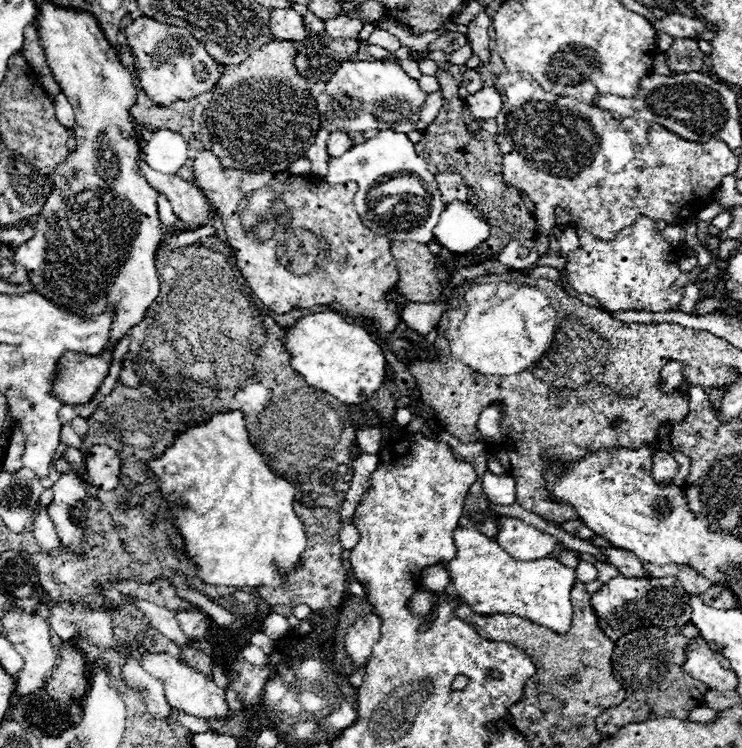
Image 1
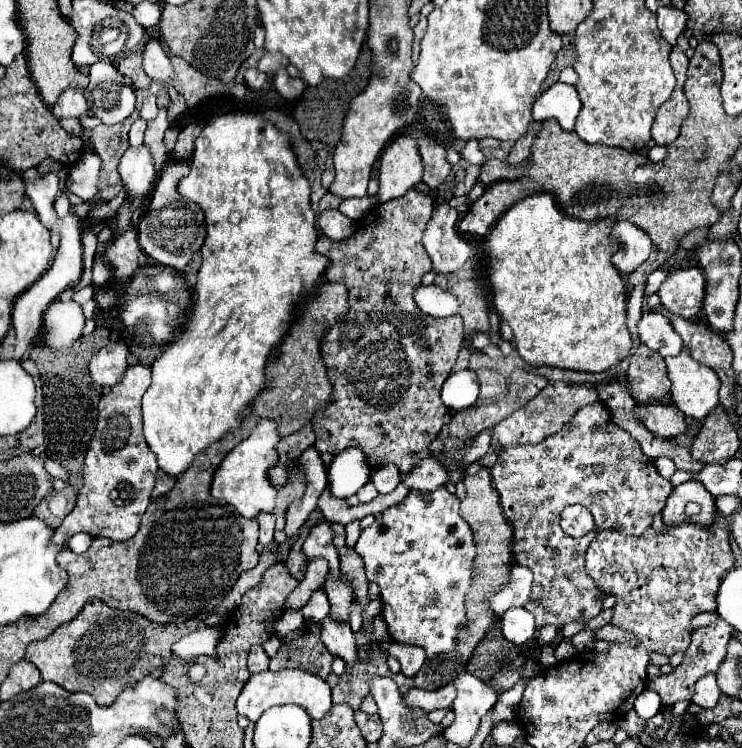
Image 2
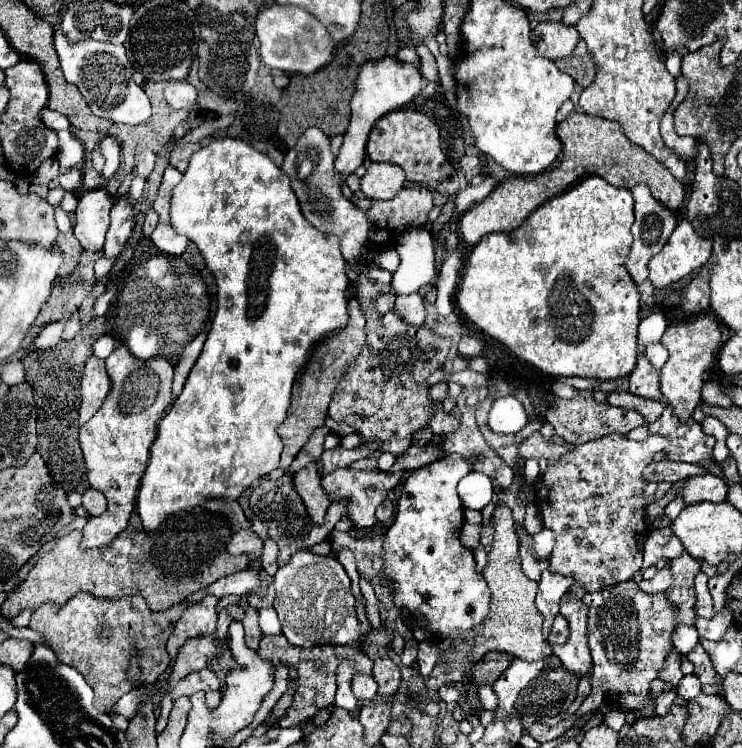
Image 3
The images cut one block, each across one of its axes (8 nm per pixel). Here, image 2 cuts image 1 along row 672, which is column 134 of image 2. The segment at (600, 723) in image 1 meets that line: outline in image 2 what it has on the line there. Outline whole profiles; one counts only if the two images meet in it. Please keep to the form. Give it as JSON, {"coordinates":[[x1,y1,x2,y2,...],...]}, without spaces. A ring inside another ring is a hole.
{"coordinates":[[94,598,80,610,80,614,72,622,56,628,46,640,32,642,26,650,26,660,40,670,42,680,56,682,68,692,86,692,96,700,98,706,110,706,124,688,134,686,144,676,154,674,156,678,160,678,164,672,164,664,170,658,170,646,180,640,180,636,182,624,154,624,140,614,132,614,130,622,130,618,122,610,110,608,102,600]]}

